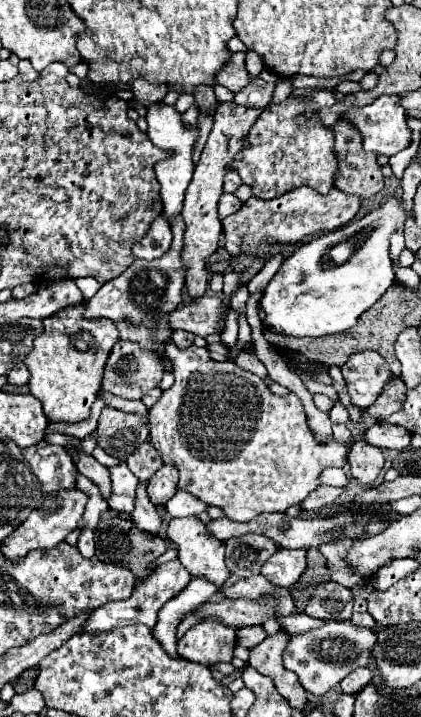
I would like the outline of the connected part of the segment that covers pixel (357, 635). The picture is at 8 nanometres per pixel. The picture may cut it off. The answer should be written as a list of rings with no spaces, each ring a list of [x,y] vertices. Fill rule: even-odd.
[[[330,621],[324,627],[292,635],[284,649],[284,667],[300,677],[300,683],[312,695],[324,695],[356,667],[368,665],[376,635],[372,629],[356,627],[350,621]]]

